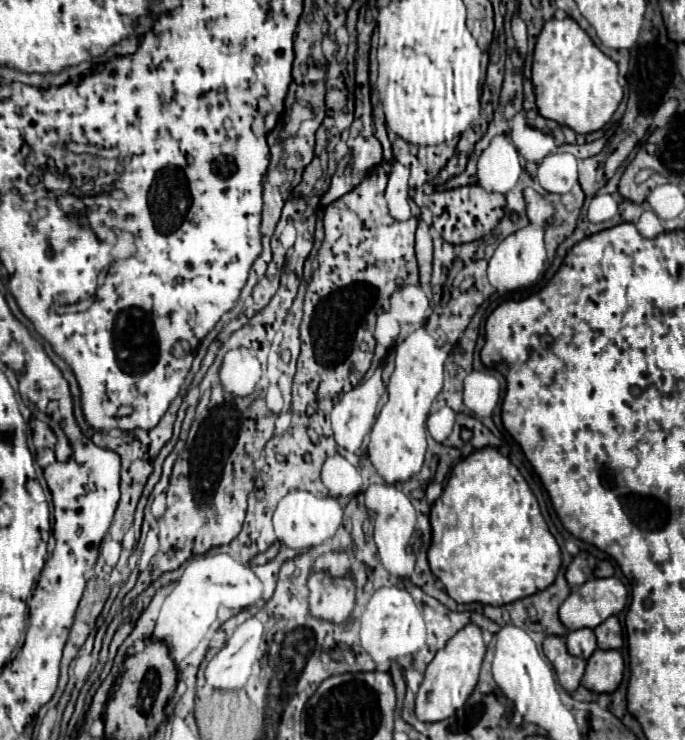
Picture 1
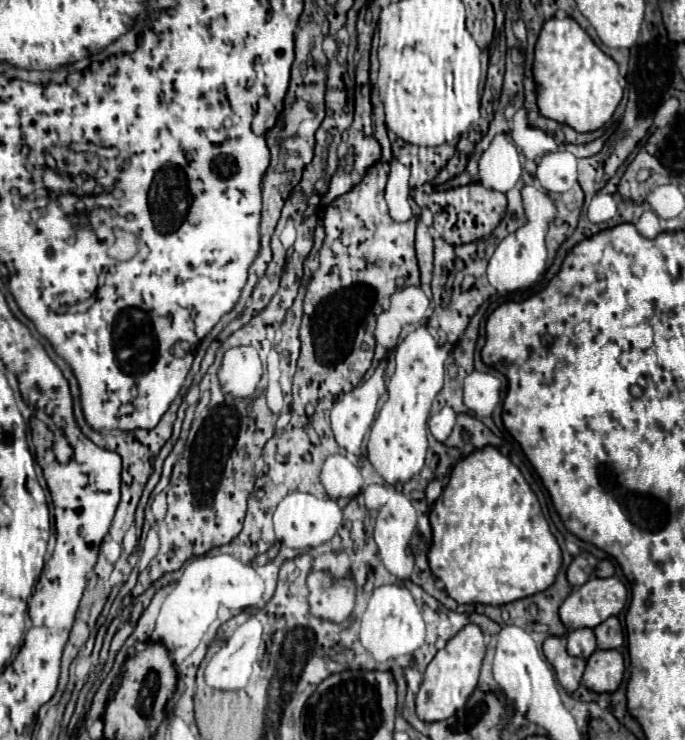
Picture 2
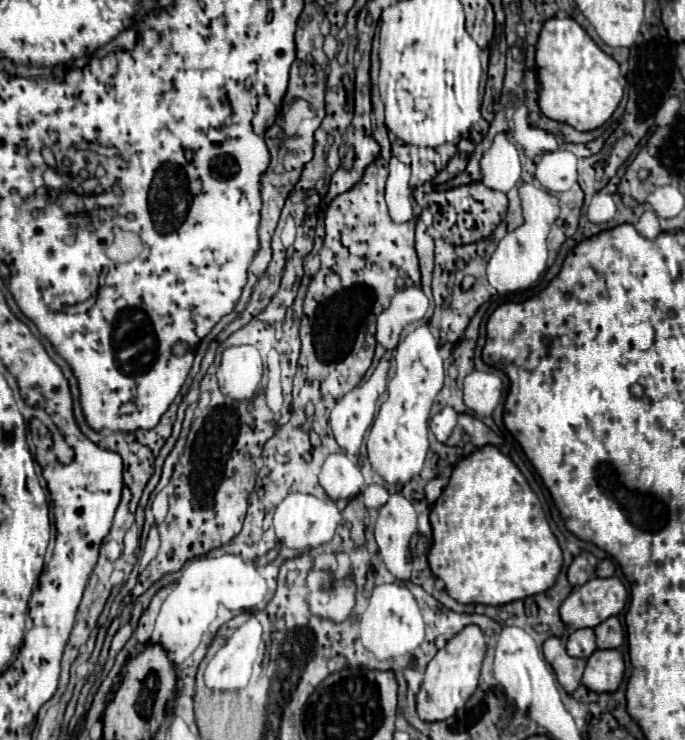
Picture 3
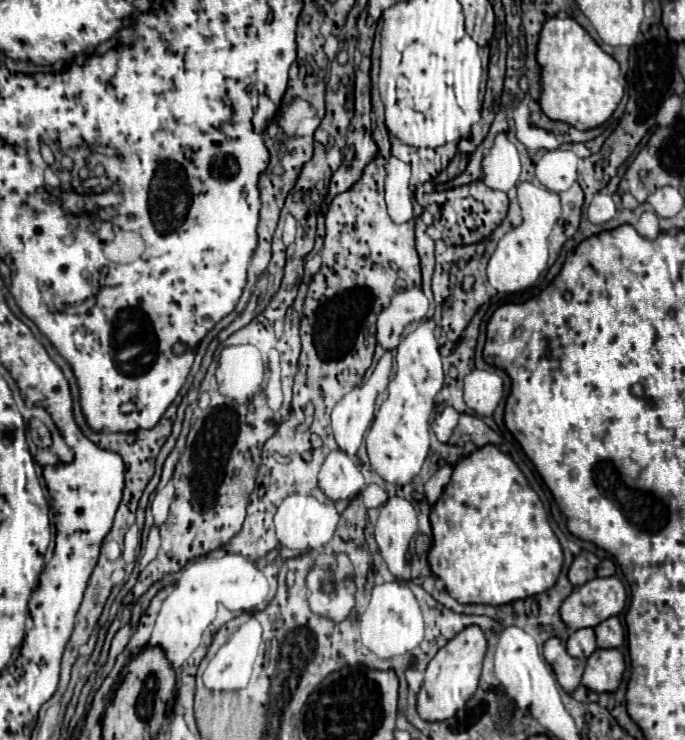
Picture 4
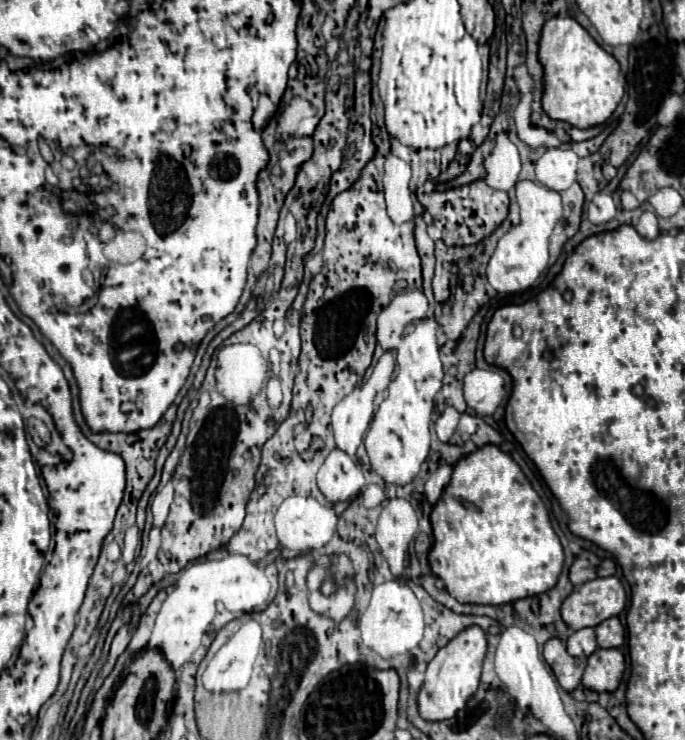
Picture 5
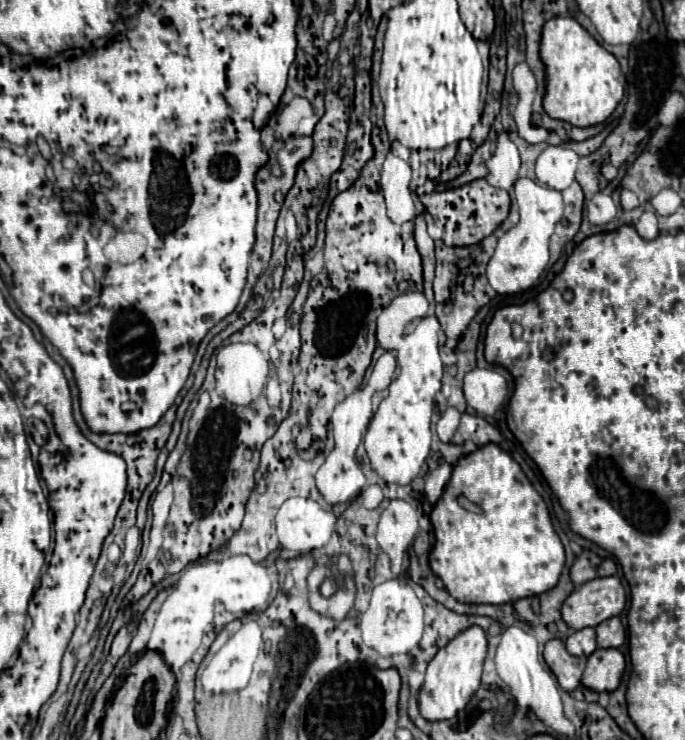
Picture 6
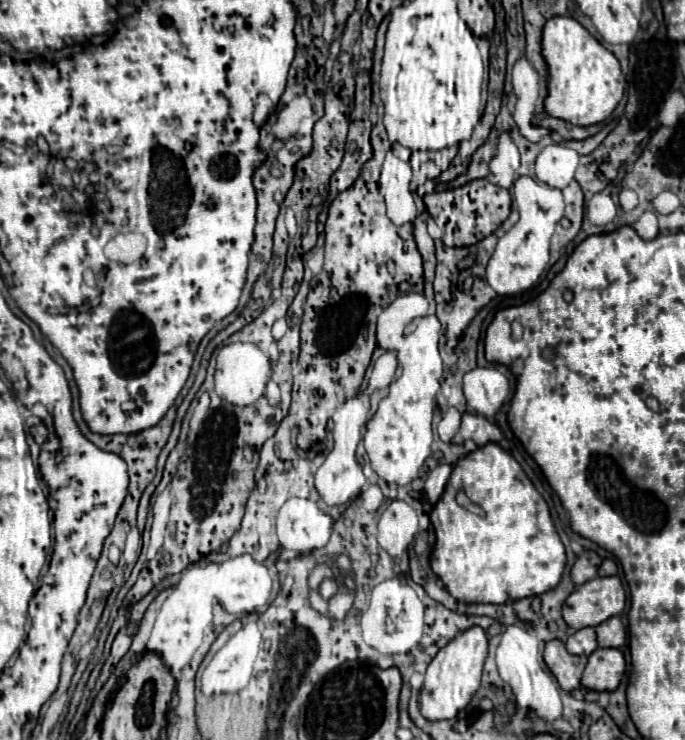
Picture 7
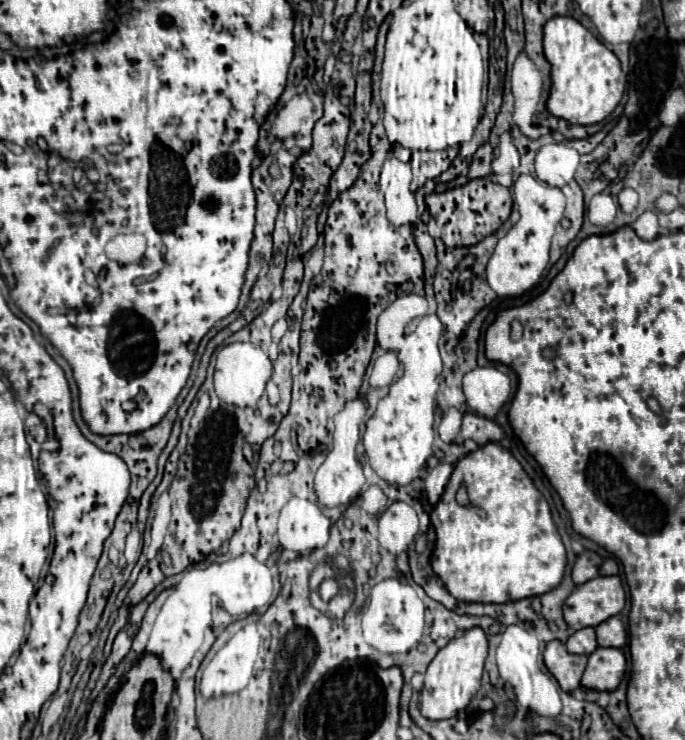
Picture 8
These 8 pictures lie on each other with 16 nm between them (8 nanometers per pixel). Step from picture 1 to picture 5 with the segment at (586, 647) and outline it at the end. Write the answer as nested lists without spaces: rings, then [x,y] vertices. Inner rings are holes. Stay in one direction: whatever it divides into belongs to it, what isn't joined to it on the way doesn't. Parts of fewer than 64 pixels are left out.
[[[582,628],[568,636],[566,640],[568,654],[572,656],[590,656],[598,646],[596,646],[596,634],[594,628]]]

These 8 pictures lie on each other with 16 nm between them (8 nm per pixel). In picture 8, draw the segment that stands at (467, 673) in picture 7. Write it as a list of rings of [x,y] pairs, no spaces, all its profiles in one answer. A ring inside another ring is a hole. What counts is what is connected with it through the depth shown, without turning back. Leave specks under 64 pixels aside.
[[[472,628],[468,632],[460,632],[456,640],[450,640],[430,662],[426,674],[424,674],[424,688],[420,692],[420,710],[422,716],[428,720],[444,720],[456,716],[460,710],[464,710],[472,696],[480,688],[484,660],[488,656],[488,640],[482,628]]]

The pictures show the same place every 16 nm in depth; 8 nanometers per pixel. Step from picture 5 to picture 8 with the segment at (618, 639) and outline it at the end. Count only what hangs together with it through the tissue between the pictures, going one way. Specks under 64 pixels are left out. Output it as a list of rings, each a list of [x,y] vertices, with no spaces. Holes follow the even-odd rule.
[[[612,616],[608,620],[604,620],[602,624],[596,626],[596,634],[598,634],[598,646],[614,646],[614,648],[622,648],[626,644],[626,630],[624,624],[620,622],[620,618]]]

